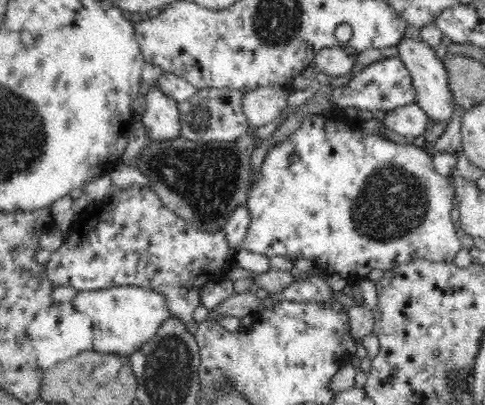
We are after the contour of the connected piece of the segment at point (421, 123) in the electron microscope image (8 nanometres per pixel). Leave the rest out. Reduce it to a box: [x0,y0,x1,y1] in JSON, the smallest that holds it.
[383,103,430,144]

